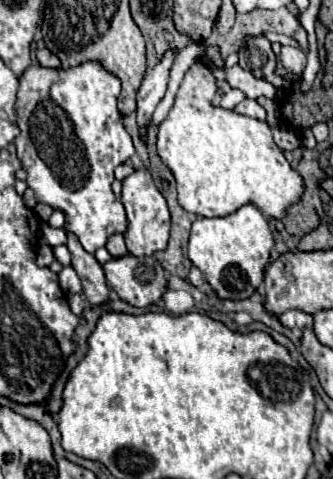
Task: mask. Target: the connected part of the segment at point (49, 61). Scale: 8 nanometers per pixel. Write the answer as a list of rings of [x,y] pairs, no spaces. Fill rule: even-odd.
[[[40,49],[36,53],[36,61],[42,67],[52,67],[52,69],[58,69],[60,67],[60,59],[52,51],[48,51],[48,49]]]

